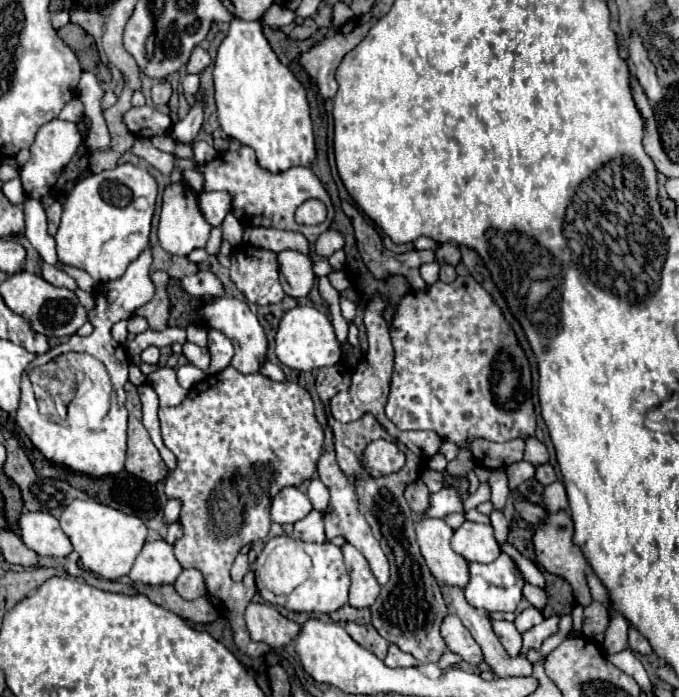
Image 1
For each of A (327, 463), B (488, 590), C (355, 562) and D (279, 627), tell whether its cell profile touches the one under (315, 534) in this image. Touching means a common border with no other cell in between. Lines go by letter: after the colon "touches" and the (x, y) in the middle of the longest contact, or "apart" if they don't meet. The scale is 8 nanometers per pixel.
A: touches (323, 527)
B: apart
C: apart
D: apart

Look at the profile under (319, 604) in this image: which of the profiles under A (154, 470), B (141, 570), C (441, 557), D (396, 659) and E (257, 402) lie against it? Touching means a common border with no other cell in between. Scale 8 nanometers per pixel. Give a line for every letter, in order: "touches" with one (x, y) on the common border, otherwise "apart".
A: apart
B: apart
C: apart
D: apart
E: touches (255, 583)

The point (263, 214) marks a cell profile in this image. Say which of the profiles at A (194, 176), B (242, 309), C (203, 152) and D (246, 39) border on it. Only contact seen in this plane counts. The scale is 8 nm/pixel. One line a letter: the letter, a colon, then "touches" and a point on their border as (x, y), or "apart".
A: touches (201, 176)
B: apart
C: touches (209, 161)
D: touches (269, 170)

